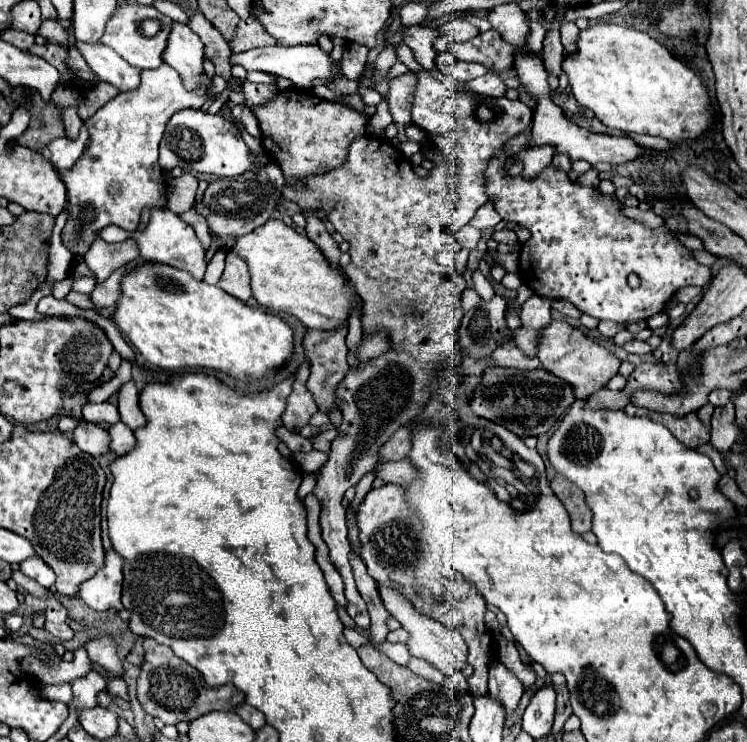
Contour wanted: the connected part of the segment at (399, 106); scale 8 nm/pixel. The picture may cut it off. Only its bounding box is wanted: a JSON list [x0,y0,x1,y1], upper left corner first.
[388,72,416,124]

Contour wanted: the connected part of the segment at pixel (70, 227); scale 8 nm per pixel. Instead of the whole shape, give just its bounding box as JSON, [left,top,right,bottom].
[60,64,204,256]

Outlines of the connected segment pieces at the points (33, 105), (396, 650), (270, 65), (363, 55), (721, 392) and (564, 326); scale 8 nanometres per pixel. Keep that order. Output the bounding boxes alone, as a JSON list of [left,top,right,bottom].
[[14,94,64,152],[378,642,410,666],[230,44,342,88],[344,44,368,80],[708,389,730,407],[538,320,620,398]]

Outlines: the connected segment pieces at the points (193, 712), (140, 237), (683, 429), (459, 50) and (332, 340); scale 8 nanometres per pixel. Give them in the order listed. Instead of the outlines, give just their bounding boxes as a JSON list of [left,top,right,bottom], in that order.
[[138,638,244,724],[134,208,206,280],[624,404,710,448],[450,30,512,74],[302,324,348,412]]

